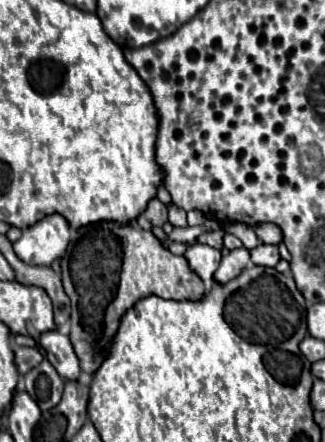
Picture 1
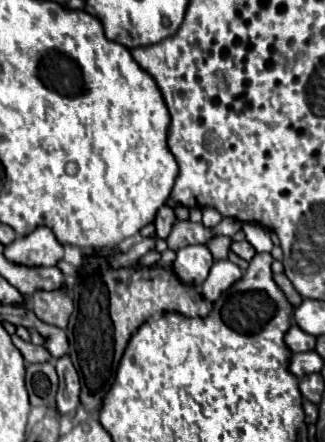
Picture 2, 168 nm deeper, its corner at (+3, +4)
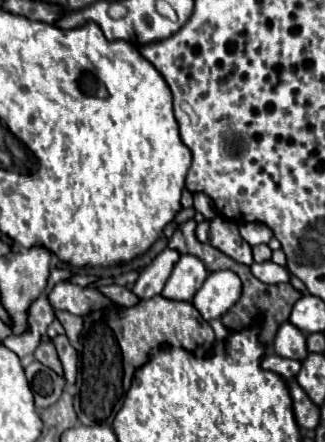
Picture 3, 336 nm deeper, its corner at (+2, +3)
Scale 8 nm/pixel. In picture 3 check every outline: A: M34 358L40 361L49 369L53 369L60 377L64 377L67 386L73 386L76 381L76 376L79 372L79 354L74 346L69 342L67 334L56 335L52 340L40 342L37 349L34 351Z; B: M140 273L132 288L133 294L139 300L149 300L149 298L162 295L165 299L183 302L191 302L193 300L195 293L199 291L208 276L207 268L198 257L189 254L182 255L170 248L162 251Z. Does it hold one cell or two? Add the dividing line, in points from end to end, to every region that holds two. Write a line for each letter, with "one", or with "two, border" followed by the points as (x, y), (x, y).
A: two, border (52, 340), (51, 342), (55, 347), (64, 376)
B: two, border (180, 254), (164, 282), (160, 294)

